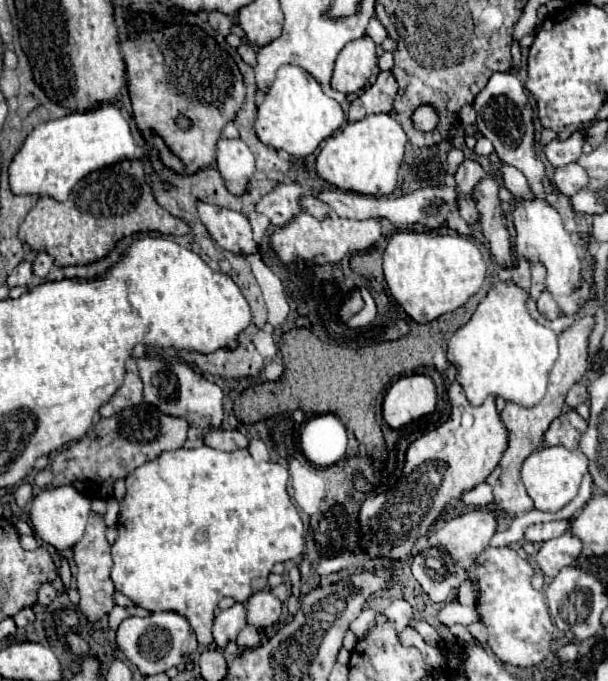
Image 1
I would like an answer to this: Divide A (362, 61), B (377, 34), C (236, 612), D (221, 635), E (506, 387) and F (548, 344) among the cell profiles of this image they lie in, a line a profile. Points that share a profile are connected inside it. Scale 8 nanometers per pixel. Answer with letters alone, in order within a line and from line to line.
A
B
C D
E F

